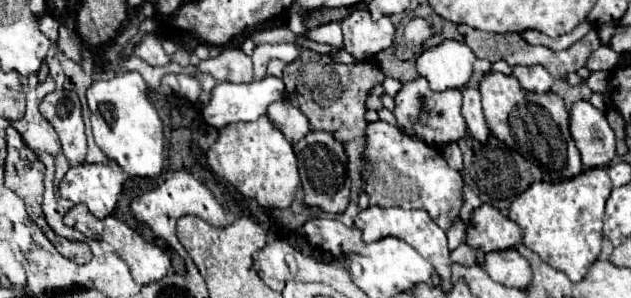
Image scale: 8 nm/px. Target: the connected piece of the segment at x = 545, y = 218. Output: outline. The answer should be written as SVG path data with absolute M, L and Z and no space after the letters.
M585 169L577 177L561 183L535 181L531 189L515 197L509 209L509 219L521 225L523 245L539 253L539 257L553 269L567 273L571 281L581 281L601 251L601 217L609 193L611 179L605 169Z

